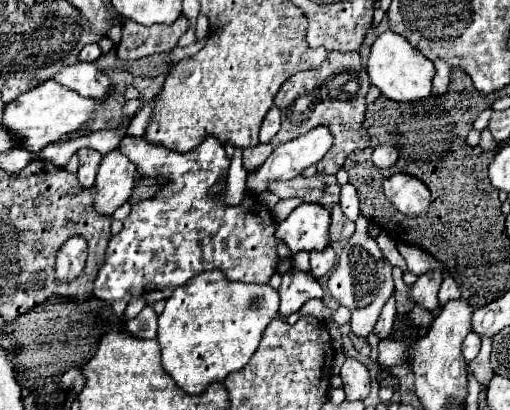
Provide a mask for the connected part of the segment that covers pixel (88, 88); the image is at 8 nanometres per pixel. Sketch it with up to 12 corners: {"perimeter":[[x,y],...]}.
{"perimeter":[[95,63],[61,67],[55,81],[89,99],[105,99],[109,77]]}

